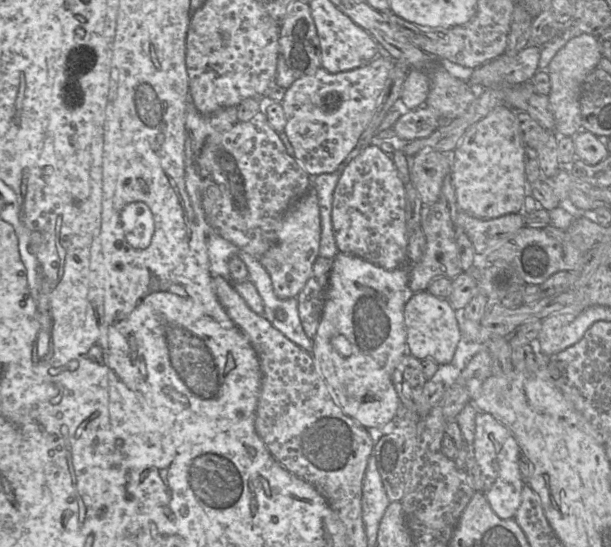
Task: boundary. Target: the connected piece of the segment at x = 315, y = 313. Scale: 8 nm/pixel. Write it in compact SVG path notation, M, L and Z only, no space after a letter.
M318 257L310 277L296 297L302 327L306 335L312 340L321 320L331 269L332 259Z

